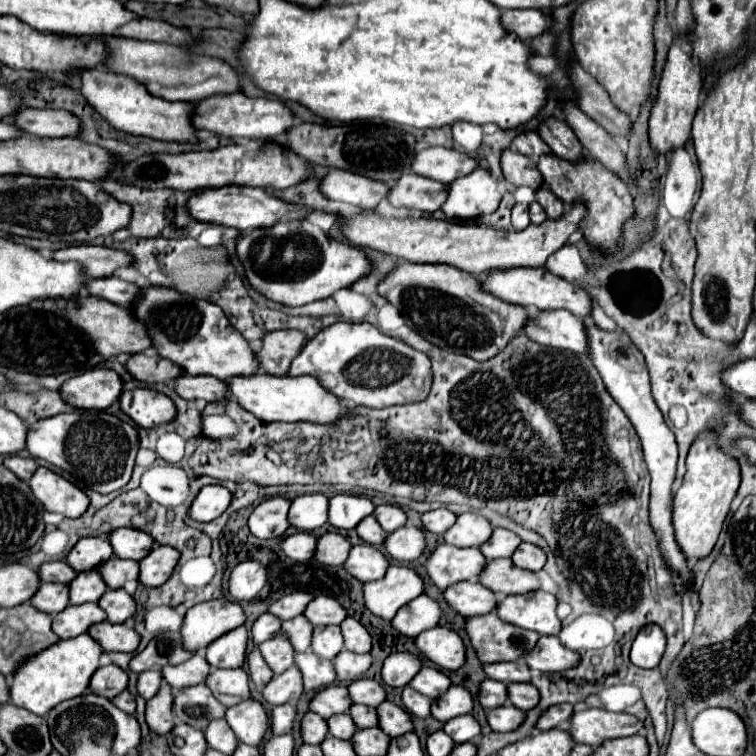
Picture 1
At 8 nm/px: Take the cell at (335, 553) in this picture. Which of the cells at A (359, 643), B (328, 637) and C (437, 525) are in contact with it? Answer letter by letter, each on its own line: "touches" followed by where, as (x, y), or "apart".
A: apart
B: apart
C: apart

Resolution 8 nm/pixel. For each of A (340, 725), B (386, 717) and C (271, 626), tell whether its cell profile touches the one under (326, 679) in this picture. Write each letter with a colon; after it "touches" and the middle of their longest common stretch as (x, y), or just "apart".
A: apart
B: apart
C: apart

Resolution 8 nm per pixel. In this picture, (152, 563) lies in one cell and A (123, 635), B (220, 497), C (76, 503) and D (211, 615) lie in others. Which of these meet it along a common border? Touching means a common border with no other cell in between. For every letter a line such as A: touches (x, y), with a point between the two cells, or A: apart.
A: apart
B: apart
C: apart
D: apart

